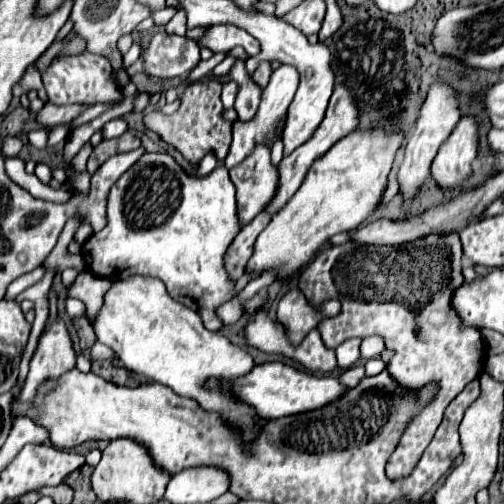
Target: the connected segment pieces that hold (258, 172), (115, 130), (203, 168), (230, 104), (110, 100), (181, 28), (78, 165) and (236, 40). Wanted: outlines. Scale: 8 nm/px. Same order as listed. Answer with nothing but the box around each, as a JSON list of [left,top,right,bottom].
[[230,144,278,224],[102,118,128,140],[196,152,216,178],[221,80,238,109],[42,52,124,106],[166,10,186,36],[72,144,92,174],[196,26,258,56]]

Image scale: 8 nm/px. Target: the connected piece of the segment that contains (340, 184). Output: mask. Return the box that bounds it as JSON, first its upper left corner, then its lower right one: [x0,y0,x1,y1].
[248,126,404,278]

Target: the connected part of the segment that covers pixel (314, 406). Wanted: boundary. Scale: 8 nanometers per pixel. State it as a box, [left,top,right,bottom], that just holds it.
[234,362,346,420]

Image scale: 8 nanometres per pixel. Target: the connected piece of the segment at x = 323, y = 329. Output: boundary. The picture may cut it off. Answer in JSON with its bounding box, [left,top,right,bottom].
[298,232,484,480]

